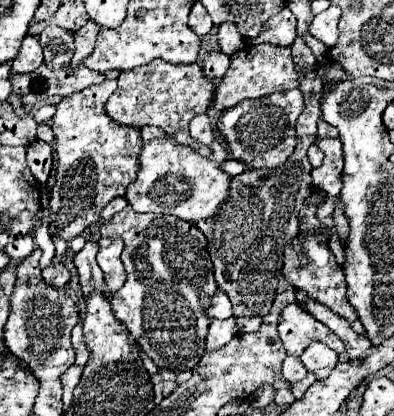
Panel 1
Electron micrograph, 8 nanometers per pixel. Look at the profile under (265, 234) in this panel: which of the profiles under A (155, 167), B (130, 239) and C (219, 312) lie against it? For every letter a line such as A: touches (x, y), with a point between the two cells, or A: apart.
A: touches (218, 204)
B: touches (208, 253)
C: touches (229, 300)

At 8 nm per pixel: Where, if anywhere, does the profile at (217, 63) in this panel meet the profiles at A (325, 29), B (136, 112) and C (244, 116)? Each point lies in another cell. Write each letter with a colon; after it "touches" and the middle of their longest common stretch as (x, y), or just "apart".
A: apart
B: touches (206, 75)
C: apart

